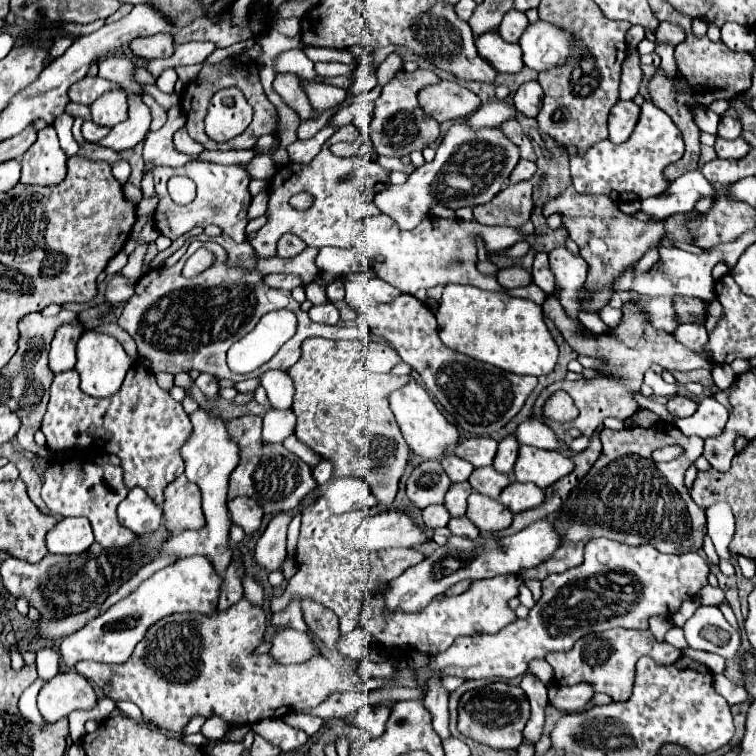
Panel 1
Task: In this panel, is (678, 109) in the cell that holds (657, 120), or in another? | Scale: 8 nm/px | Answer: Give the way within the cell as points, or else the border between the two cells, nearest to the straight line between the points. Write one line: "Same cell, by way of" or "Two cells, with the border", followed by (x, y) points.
Two cells, with the border (650, 100), (659, 109), (669, 114), (669, 117), (671, 117), (682, 133), (684, 155), (676, 163), (671, 163), (664, 172), (667, 179), (672, 182)

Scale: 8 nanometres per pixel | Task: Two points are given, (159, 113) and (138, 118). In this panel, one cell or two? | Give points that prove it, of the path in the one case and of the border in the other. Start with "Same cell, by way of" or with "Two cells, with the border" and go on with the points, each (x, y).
Two cells, with the border (142, 98), (143, 103), (145, 103), (145, 105), (147, 105), (147, 107), (149, 107), (149, 109), (151, 110), (152, 123), (150, 126), (150, 130)

